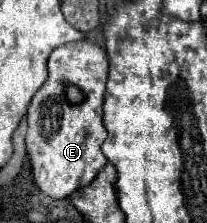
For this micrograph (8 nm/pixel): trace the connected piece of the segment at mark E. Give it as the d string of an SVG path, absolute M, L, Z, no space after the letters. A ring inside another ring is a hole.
M89 39L65 43L49 57L49 77L29 105L25 143L33 181L53 199L69 197L75 189L85 187L107 163L101 153L101 143L107 139L107 131L101 123L107 75L109 61L105 49ZM71 87L77 89L75 97L67 95Z

